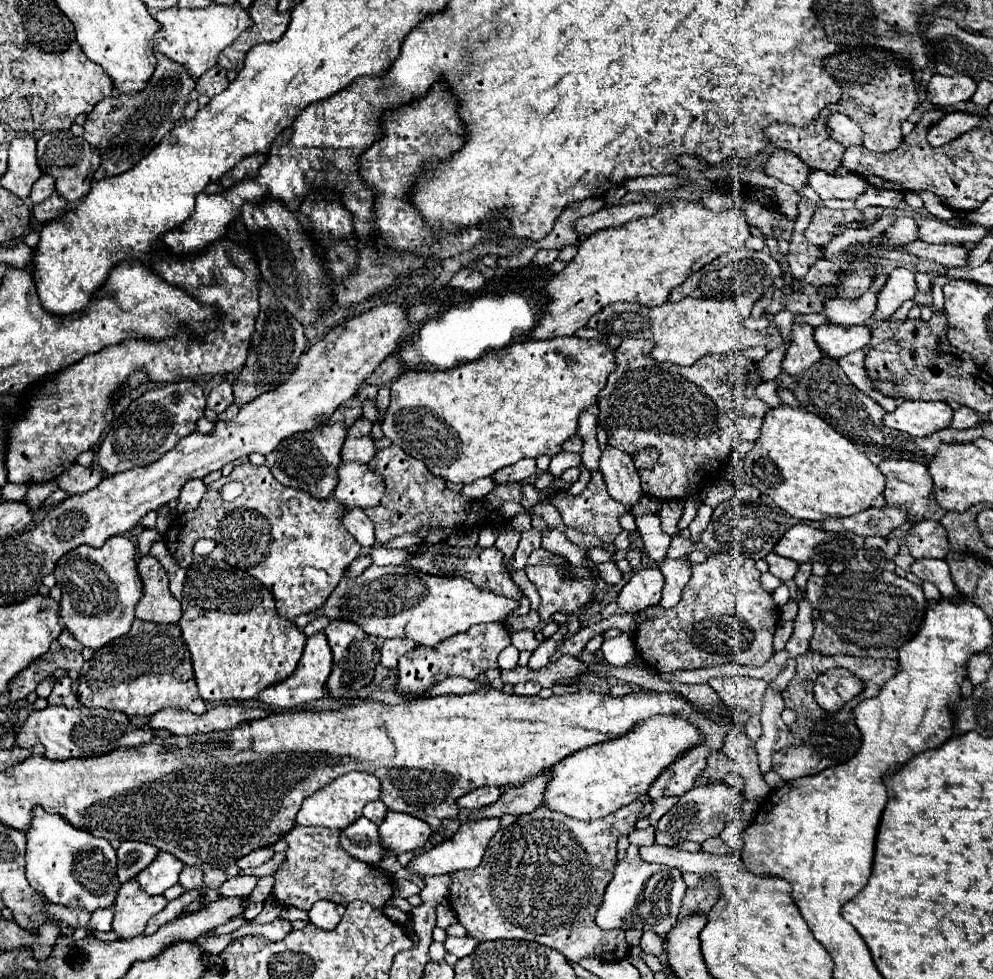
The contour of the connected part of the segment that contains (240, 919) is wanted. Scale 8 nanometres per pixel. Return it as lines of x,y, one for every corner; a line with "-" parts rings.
243,914
239,915
236,918
233,918
228,923
219,926
218,928
210,931
207,936
220,936
222,934
231,933
238,930
241,926
248,923
248,920
244,917

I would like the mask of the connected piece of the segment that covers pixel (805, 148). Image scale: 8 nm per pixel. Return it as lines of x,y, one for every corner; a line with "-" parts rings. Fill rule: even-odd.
820,116
814,124
806,128
790,124
772,124
768,126
766,134
776,148
794,152
804,164
808,164
808,168
834,174
834,170
840,166
844,146
830,138
826,120
828,118

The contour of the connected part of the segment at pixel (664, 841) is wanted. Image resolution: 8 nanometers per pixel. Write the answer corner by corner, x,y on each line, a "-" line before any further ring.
726,782
698,784
692,790
688,790
684,796
680,796
680,802
658,820
658,824
654,826
656,844
668,846
668,848
674,848
686,840
702,844
704,840
718,836
738,816
740,804
742,804
742,798

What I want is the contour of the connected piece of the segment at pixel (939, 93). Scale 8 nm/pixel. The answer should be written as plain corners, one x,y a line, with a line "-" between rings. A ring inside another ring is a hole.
934,74
928,82
928,100
940,108
958,104
958,102
966,102
974,96
976,88
974,88
974,80
964,76
964,74
956,74
956,76
942,76
942,74

